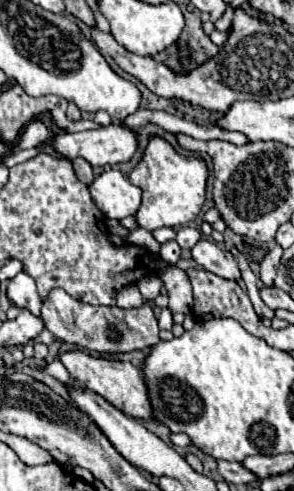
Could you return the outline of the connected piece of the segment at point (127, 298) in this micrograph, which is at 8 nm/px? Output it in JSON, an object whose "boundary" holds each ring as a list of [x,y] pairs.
{"boundary":[[[129,285],[129,287],[125,287],[125,289],[119,291],[119,295],[117,295],[117,305],[123,307],[123,309],[141,307],[141,305],[145,305],[145,299],[141,297],[141,293],[139,293],[139,289],[137,289],[135,285]]]}

